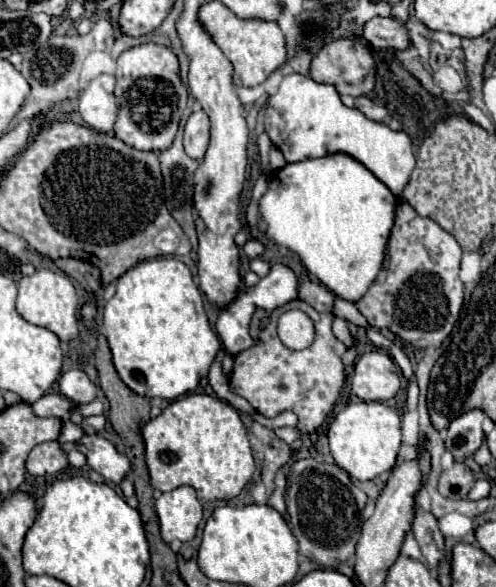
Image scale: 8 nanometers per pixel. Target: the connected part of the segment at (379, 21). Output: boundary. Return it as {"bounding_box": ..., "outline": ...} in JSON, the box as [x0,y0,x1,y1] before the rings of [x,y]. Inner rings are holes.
{"bounding_box":[363,17,411,49],"outline":[[[373,17],[363,25],[363,37],[375,49],[407,49],[411,39],[395,17]]]}

